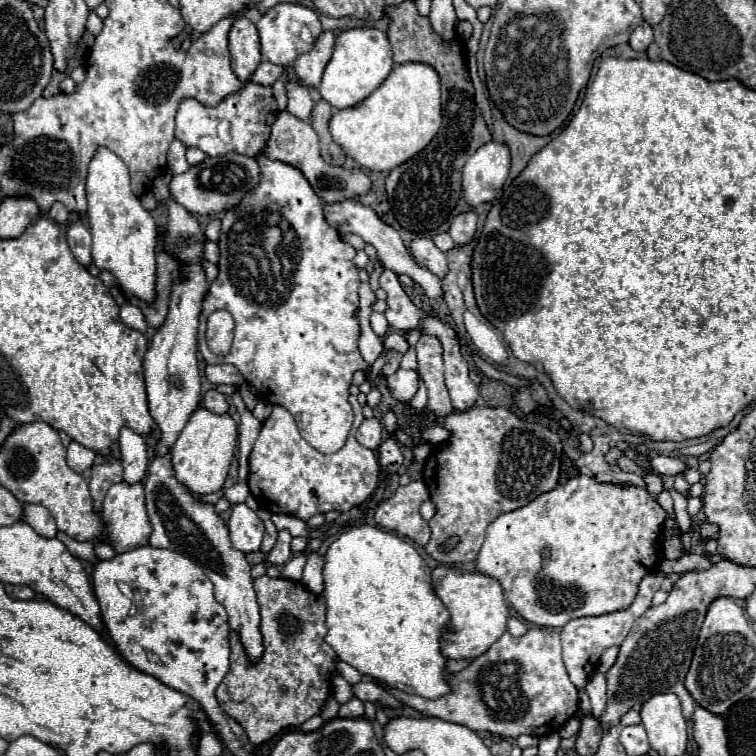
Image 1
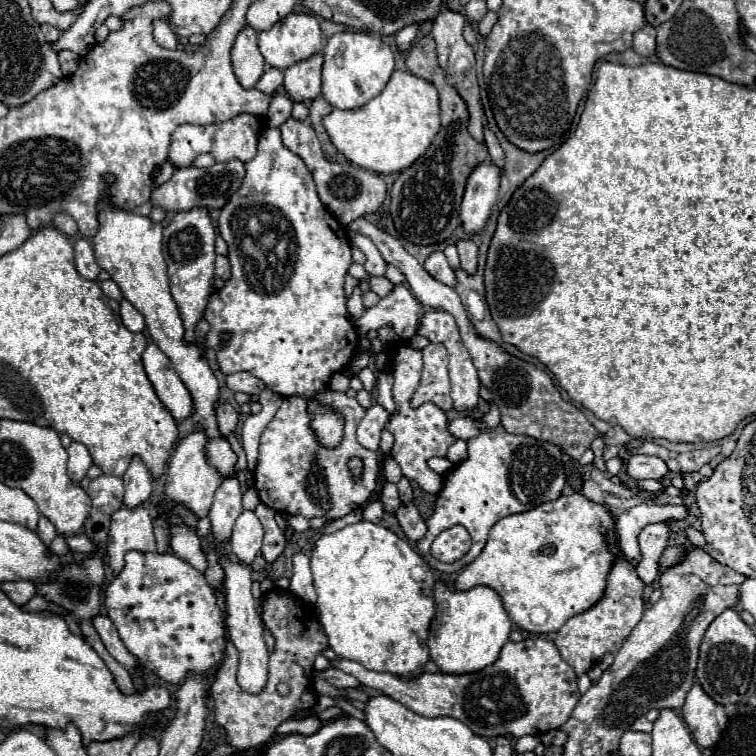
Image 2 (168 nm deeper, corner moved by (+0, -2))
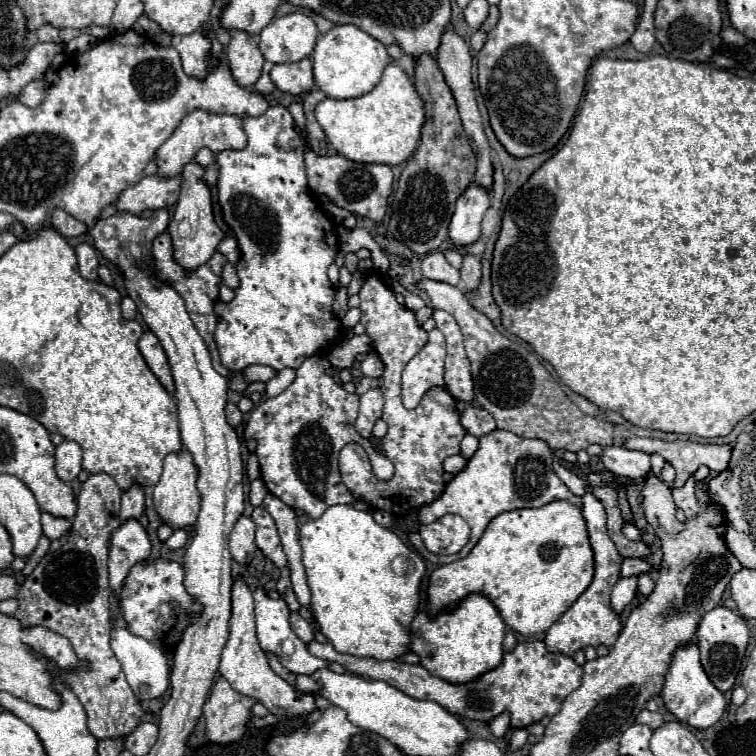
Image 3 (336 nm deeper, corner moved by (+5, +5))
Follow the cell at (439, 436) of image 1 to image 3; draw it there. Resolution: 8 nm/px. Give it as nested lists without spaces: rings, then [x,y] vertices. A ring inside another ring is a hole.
[[[469,406],[465,408],[461,414],[459,414],[459,420],[463,424],[463,428],[467,430],[467,434],[473,434],[473,436],[485,436],[489,432],[493,432],[497,426],[495,426],[495,420],[493,416],[481,408],[481,406]]]

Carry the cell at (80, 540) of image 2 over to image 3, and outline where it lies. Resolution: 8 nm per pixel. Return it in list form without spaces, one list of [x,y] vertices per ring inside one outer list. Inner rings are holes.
[[[47,512],[41,514],[41,524],[43,524],[43,534],[49,540],[59,540],[71,528],[71,522],[67,518],[55,518],[55,516],[47,514]]]

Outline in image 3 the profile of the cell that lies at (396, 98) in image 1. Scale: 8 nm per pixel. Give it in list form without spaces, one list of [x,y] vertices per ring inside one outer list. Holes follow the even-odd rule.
[[[389,64],[381,76],[381,82],[359,98],[333,100],[325,98],[315,108],[315,118],[325,130],[331,146],[353,162],[371,162],[395,166],[405,162],[419,146],[423,130],[423,98],[415,90],[409,76],[395,64]]]

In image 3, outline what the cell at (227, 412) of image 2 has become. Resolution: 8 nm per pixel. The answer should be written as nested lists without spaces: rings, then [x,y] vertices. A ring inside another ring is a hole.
[[[227,404],[225,406],[225,414],[227,414],[227,422],[235,428],[235,426],[239,426],[241,424],[241,420],[243,420],[243,414],[241,414],[241,410],[235,406],[235,404]]]

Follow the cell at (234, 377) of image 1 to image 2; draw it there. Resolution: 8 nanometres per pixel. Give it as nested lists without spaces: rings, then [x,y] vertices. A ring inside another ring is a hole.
[[[232,373],[232,375],[228,375],[226,383],[232,391],[242,391],[248,395],[260,395],[266,389],[264,381],[250,373]]]

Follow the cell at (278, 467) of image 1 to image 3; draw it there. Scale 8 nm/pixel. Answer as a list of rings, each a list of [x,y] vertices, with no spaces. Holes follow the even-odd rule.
[[[317,354],[307,358],[297,368],[297,378],[291,386],[279,396],[257,404],[245,426],[245,438],[253,438],[257,442],[255,454],[259,458],[261,478],[267,490],[287,506],[303,510],[309,518],[319,518],[327,508],[335,504],[351,504],[355,500],[339,478],[337,456],[345,444],[357,442],[365,448],[377,478],[383,480],[387,476],[391,480],[393,476],[391,460],[375,452],[369,440],[361,438],[351,424],[357,420],[359,396],[337,386],[335,380],[325,374],[329,366],[329,360],[321,354],[319,358]]]

